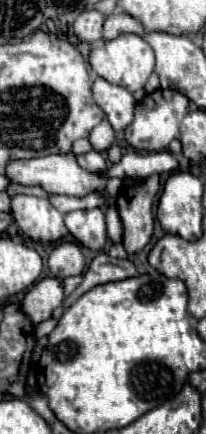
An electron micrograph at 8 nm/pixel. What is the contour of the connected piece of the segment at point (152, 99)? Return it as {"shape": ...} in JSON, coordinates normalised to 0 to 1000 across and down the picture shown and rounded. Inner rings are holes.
{"shape":[[[762,205],[704,219],[655,247],[655,274],[607,297],[607,325],[684,348],[801,348],[840,320],[869,316],[869,283],[898,270],[917,228],[840,205]]]}

